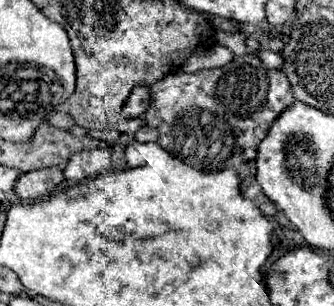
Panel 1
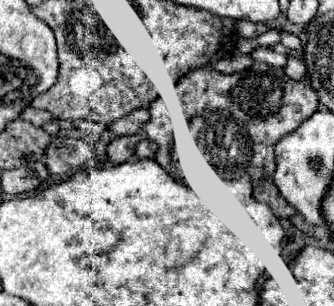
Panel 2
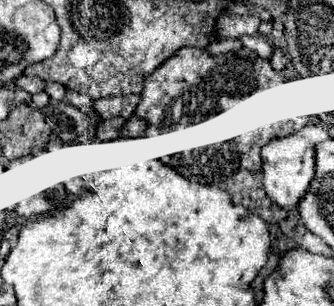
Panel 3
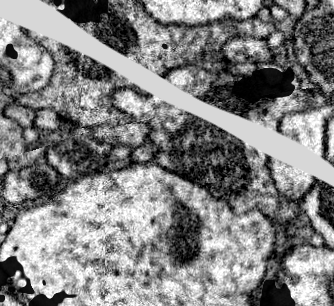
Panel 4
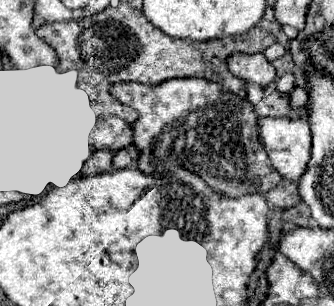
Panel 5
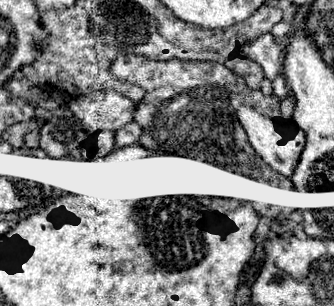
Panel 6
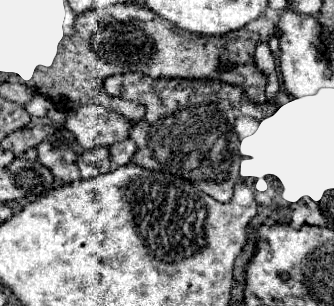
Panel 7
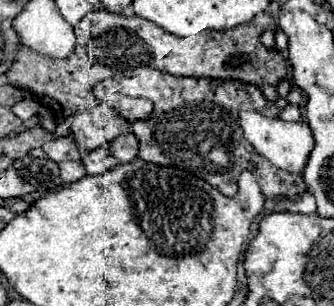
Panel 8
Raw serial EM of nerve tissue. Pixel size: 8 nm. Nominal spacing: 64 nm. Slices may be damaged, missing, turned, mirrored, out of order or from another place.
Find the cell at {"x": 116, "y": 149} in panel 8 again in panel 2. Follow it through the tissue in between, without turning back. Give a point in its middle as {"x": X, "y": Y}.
{"x": 145, "y": 149}

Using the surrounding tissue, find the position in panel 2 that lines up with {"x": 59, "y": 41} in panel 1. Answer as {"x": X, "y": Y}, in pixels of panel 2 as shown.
{"x": 43, "y": 37}

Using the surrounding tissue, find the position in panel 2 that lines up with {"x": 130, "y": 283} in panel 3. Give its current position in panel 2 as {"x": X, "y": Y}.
{"x": 117, "y": 269}

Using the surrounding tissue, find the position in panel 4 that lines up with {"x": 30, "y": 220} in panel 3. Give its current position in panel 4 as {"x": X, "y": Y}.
{"x": 22, "y": 205}

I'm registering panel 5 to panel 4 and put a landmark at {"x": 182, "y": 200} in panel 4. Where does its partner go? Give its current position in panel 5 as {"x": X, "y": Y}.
{"x": 182, "y": 189}

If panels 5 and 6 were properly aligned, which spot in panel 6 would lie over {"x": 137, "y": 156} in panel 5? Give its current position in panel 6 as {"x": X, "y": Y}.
{"x": 145, "y": 131}

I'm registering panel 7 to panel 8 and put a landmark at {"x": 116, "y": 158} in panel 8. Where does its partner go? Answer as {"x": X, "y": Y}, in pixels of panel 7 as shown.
{"x": 108, "y": 163}

